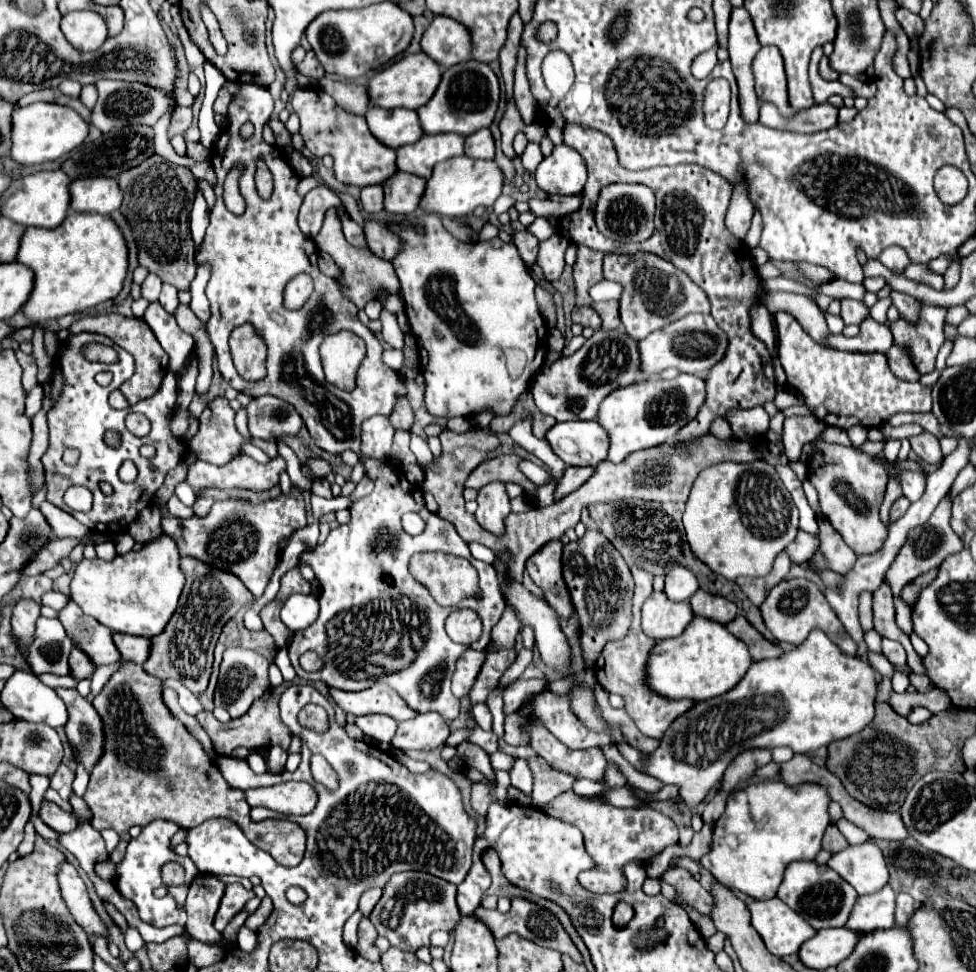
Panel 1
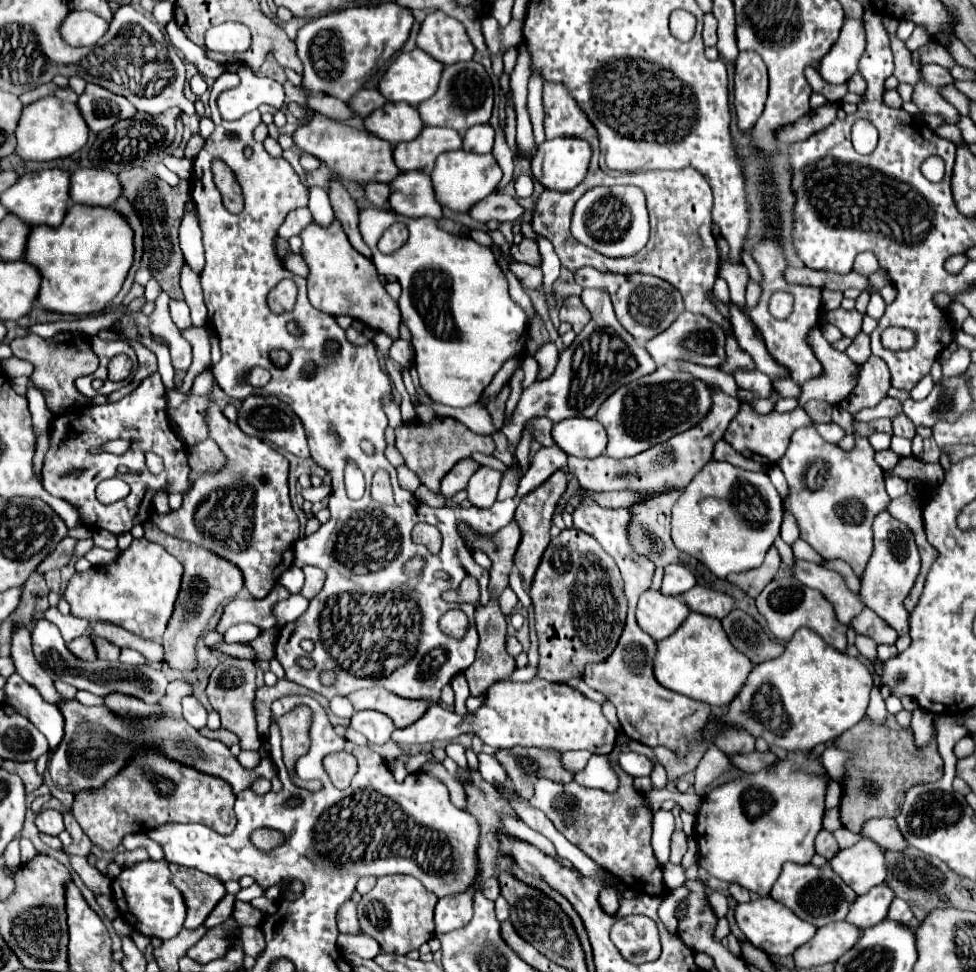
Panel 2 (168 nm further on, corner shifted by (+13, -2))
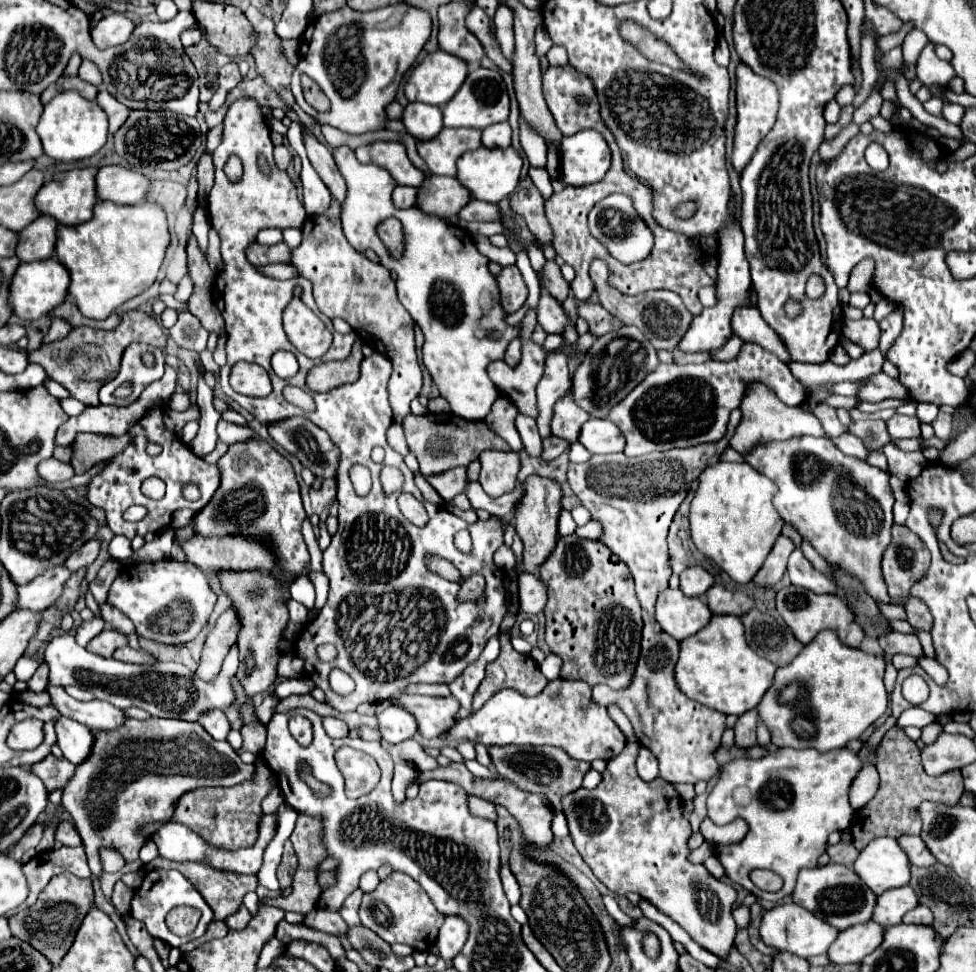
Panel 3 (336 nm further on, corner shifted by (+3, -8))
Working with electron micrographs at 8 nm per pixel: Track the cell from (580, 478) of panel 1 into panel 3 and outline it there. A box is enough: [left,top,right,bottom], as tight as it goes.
[515,475,563,573]

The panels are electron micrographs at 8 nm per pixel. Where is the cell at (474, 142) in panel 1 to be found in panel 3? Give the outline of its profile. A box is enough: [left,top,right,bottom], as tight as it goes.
[481,123,511,147]

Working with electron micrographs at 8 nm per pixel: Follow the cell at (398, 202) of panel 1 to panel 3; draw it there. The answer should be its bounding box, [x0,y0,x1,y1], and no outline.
[417,175,471,219]

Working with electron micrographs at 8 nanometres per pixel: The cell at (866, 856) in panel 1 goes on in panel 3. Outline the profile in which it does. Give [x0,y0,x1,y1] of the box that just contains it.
[853,839,909,893]

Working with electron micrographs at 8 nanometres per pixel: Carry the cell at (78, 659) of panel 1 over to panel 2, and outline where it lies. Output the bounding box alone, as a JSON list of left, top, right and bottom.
[67,635,97,661]

